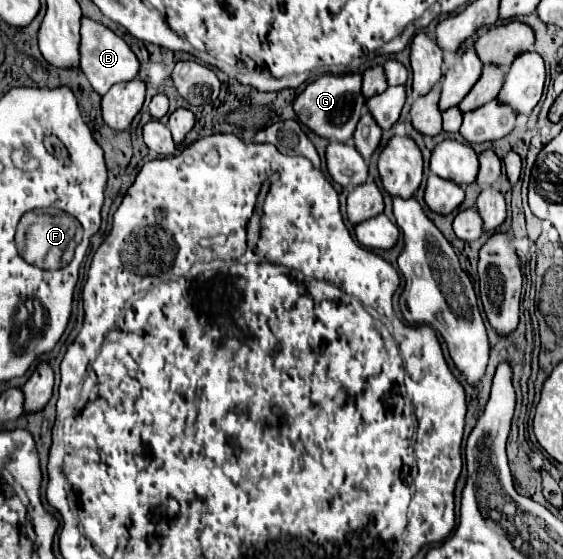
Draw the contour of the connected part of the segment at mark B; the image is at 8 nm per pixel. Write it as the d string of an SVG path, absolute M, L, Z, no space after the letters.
M82 18L82 30L80 30L80 34L82 34L82 42L80 42L82 60L80 60L80 68L86 74L86 78L92 84L92 88L100 96L104 96L110 90L110 86L114 86L118 82L130 82L130 80L134 80L138 76L140 62L138 62L136 54L110 28L106 28L104 24L94 22L90 18Z

